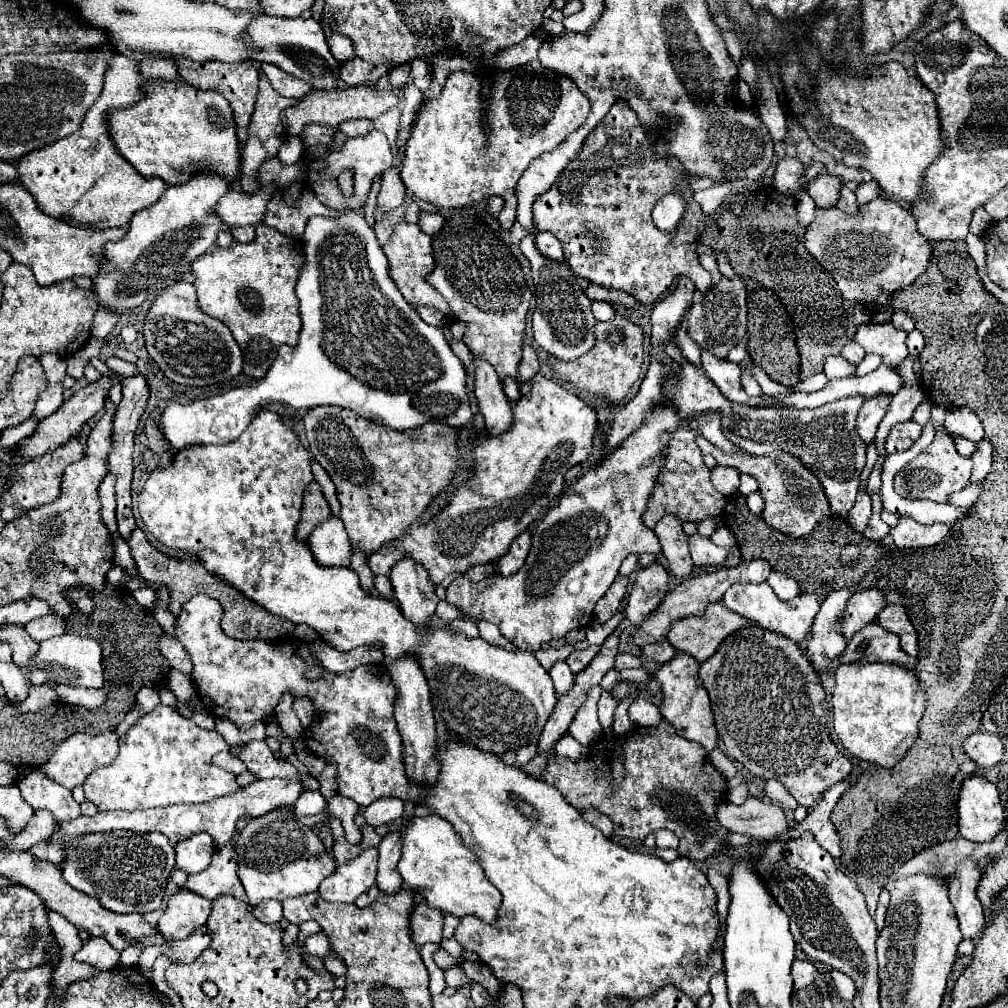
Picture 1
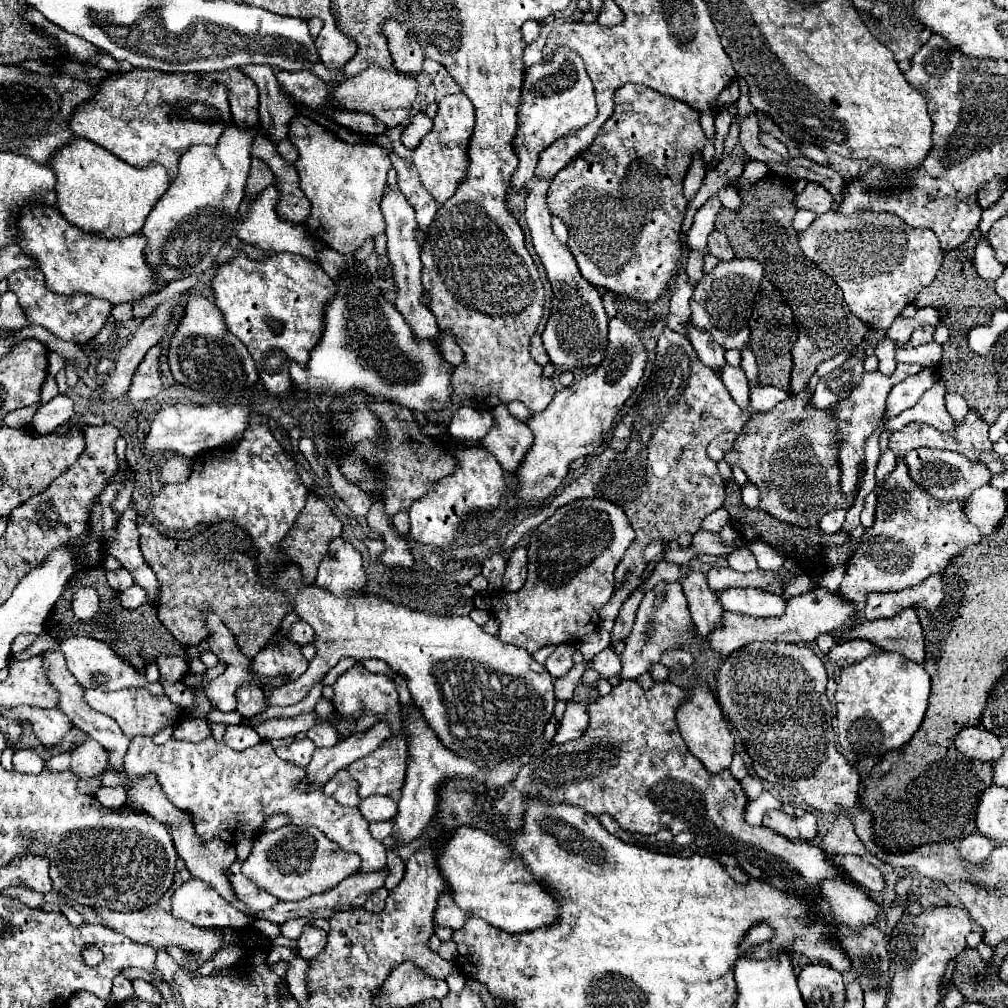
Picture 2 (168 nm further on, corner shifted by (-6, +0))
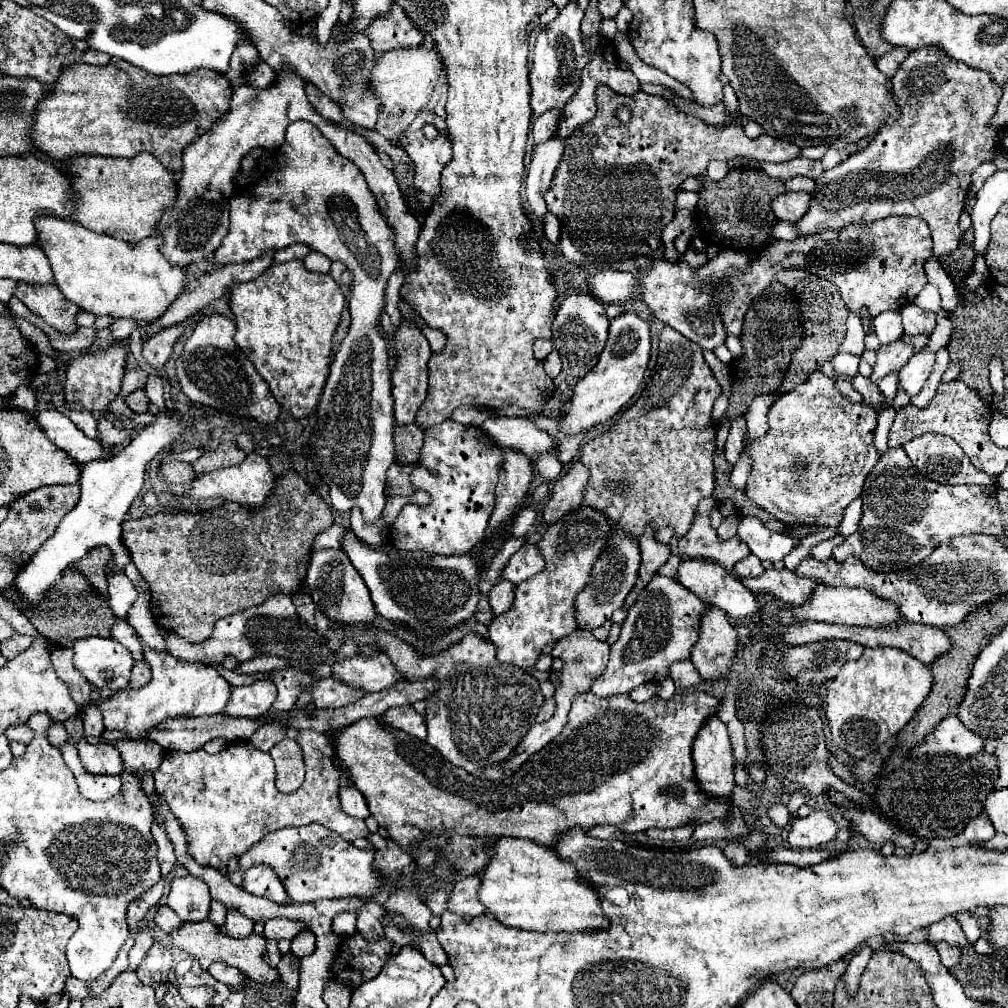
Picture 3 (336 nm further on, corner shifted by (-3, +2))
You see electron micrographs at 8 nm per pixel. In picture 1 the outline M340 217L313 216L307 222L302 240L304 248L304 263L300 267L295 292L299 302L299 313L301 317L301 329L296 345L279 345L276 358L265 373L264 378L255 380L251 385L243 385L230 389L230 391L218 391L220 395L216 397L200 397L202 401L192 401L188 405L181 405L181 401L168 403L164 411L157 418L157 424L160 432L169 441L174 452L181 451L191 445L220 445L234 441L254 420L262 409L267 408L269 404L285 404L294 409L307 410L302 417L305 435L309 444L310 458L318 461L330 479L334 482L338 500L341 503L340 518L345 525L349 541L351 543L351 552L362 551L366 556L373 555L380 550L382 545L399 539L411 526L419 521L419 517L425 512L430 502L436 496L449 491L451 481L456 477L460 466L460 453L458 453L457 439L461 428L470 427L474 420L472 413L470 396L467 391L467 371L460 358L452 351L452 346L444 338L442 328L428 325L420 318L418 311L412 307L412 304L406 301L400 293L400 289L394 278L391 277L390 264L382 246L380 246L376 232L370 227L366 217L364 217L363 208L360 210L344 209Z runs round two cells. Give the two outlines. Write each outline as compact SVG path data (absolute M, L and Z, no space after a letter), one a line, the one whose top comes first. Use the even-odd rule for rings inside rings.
M346 208L341 212L342 215L335 219L334 217L324 216L310 217L304 233L301 235L300 240L302 240L305 260L302 267L300 267L295 286L301 317L301 329L296 345L279 345L276 358L272 366L270 366L270 369L268 369L268 372L265 373L264 378L255 380L251 385L243 385L242 387L232 388L230 391L225 392L220 390L218 391L220 395L216 395L216 397L207 399L206 396L202 396L200 397L202 401L192 401L188 405L181 405L181 401L168 403L163 413L157 418L157 424L160 432L169 441L174 452L181 451L191 445L220 445L234 441L250 425L251 421L254 420L254 416L258 415L262 409L267 408L269 404L285 404L294 409L304 408L304 410L310 410L318 406L342 407L354 411L354 413L357 413L360 417L368 421L373 421L377 425L395 429L396 431L410 431L411 429L422 427L426 423L442 422L442 424L460 428L464 428L465 426L470 427L471 423L473 423L475 416L472 413L470 396L468 396L467 391L467 371L460 358L452 351L452 346L444 338L442 328L432 327L432 325L425 323L420 318L418 311L400 293L398 284L391 277L388 257L386 257L382 246L378 242L376 232L374 232L374 229L366 221L363 208L360 208L360 210Z
M318 406L313 409L307 410L307 413L302 417L301 420L304 424L305 435L307 442L309 444L310 458L314 458L318 461L322 468L326 470L326 473L330 475L330 479L334 482L336 487L336 493L338 495L338 500L341 503L340 518L342 519L343 525L345 525L346 532L348 534L349 541L351 543L351 552L356 552L356 550L362 551L366 556L373 555L376 551L380 550L382 545L387 542L391 542L395 539L399 539L411 526L415 525L419 521L419 517L425 512L430 502L436 496L441 495L449 491L449 486L451 486L451 481L456 477L460 466L460 453L458 453L457 439L460 434L460 427L453 427L447 424L442 424L442 422L436 423L426 423L422 427L417 429L411 429L410 431L396 431L395 429L390 429L383 427L382 425L377 425L373 421L368 421L360 417L354 411L350 409L344 409L337 406Z

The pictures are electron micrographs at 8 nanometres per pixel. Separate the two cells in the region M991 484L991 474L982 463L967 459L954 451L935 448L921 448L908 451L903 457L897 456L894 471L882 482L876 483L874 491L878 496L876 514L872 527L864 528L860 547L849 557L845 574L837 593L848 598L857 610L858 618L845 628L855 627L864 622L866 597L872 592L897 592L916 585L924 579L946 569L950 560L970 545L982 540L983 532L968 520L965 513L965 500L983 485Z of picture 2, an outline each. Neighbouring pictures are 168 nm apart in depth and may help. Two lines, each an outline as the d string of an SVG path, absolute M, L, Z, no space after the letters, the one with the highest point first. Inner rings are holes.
M935 448L913 449L903 455L913 481L941 501L968 500L968 497L983 485L991 484L991 474L982 463L967 459L954 451Z
M897 456L894 471L876 483L878 496L872 527L864 528L860 547L849 557L845 574L837 593L848 598L857 610L858 618L845 628L864 622L866 597L872 592L897 592L916 585L946 569L950 560L970 545L982 540L983 532L968 520L965 501L941 501L920 488L909 475L903 457Z

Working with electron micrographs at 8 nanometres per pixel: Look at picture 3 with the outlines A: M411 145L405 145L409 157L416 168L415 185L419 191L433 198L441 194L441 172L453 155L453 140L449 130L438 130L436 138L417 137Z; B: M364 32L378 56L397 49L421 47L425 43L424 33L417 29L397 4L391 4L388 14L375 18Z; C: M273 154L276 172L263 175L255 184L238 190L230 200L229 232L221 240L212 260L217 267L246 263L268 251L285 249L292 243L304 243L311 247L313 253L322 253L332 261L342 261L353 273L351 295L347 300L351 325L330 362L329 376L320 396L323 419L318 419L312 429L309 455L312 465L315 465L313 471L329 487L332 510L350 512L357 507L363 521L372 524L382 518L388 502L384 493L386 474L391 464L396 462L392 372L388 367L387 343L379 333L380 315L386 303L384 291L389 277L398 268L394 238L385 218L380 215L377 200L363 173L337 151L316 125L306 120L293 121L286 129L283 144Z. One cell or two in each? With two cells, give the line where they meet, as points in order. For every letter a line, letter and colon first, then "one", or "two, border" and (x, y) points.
A: one
B: one
C: one

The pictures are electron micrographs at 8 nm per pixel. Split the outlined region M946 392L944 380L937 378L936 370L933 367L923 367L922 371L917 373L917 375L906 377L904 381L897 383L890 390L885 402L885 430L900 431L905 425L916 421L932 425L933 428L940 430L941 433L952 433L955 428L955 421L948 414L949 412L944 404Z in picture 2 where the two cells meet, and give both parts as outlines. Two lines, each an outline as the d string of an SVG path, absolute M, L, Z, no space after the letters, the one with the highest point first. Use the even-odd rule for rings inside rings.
M923 367L915 376L906 377L890 390L885 402L884 416L886 419L897 417L905 409L910 409L918 403L924 393L937 381L936 370L933 367Z
M937 379L934 386L924 393L916 405L913 405L910 409L905 409L897 417L886 419L885 430L900 431L905 425L916 421L932 425L941 433L952 433L955 428L955 421L948 414L949 412L944 404L946 392L944 380Z

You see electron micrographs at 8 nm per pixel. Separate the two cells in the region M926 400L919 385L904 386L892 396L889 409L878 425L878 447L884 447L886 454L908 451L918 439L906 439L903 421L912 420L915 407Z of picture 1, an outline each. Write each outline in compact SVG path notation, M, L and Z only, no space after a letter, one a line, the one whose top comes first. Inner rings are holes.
M919 385L904 386L892 396L889 409L878 425L878 447L884 447L890 429L898 422L912 420L915 407L926 400Z
M898 422L898 424L894 425L889 431L888 438L886 439L886 454L908 451L916 441L918 441L918 439L906 439L904 423Z

